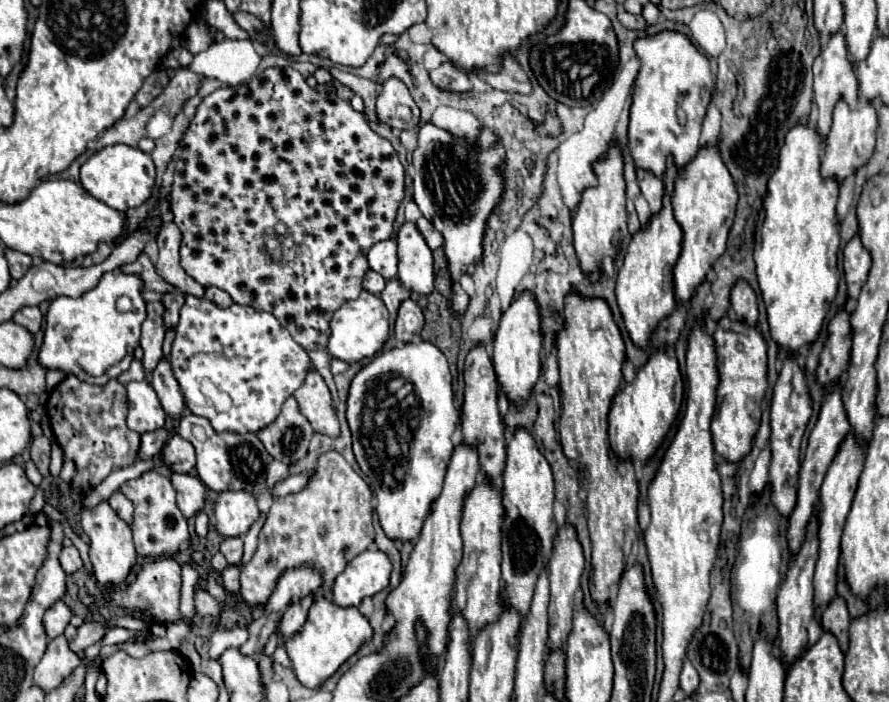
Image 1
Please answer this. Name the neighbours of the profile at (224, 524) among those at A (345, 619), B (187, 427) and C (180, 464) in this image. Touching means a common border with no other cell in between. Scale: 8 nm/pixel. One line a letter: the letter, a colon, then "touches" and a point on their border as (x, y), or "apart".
A: apart
B: touches (234, 490)
C: apart

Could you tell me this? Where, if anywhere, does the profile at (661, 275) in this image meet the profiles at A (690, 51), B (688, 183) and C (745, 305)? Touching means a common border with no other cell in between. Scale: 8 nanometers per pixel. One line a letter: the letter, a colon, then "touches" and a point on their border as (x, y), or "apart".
A: touches (673, 166)
B: touches (682, 238)
C: apart

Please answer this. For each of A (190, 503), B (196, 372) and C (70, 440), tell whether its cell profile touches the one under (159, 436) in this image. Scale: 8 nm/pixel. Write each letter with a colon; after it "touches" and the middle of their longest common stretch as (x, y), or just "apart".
A: apart
B: apart
C: touches (139, 445)

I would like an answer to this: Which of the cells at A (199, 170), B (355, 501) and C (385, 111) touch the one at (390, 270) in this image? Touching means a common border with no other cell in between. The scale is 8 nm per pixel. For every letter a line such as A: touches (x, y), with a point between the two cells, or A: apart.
A: touches (371, 247)
B: apart
C: apart

